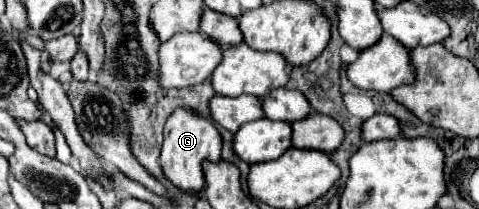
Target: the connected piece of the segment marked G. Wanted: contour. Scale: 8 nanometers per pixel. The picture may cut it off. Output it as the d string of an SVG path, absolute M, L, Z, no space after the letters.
M177 109L165 125L165 141L161 149L161 169L167 181L171 181L179 191L185 193L201 193L205 179L203 179L203 161L219 161L221 159L221 135L213 127L213 123L205 117L189 109Z

